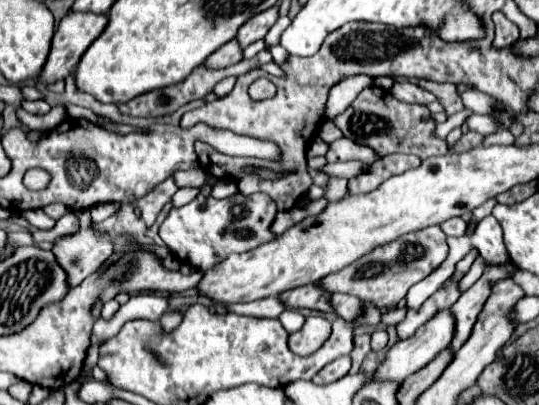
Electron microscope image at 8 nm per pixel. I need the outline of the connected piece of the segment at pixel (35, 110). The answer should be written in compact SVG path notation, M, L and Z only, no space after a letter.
M37 100L37 102L23 102L23 110L27 110L29 114L47 114L51 110L51 106L45 100Z

